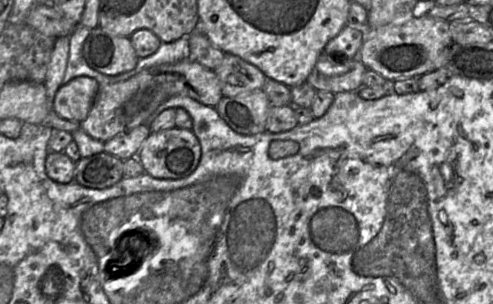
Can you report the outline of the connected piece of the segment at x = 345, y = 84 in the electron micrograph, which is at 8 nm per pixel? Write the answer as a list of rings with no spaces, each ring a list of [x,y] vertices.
[[[323,50],[306,81],[316,91],[329,91],[336,95],[358,91],[363,86],[366,71],[366,66],[359,58],[334,61]]]

